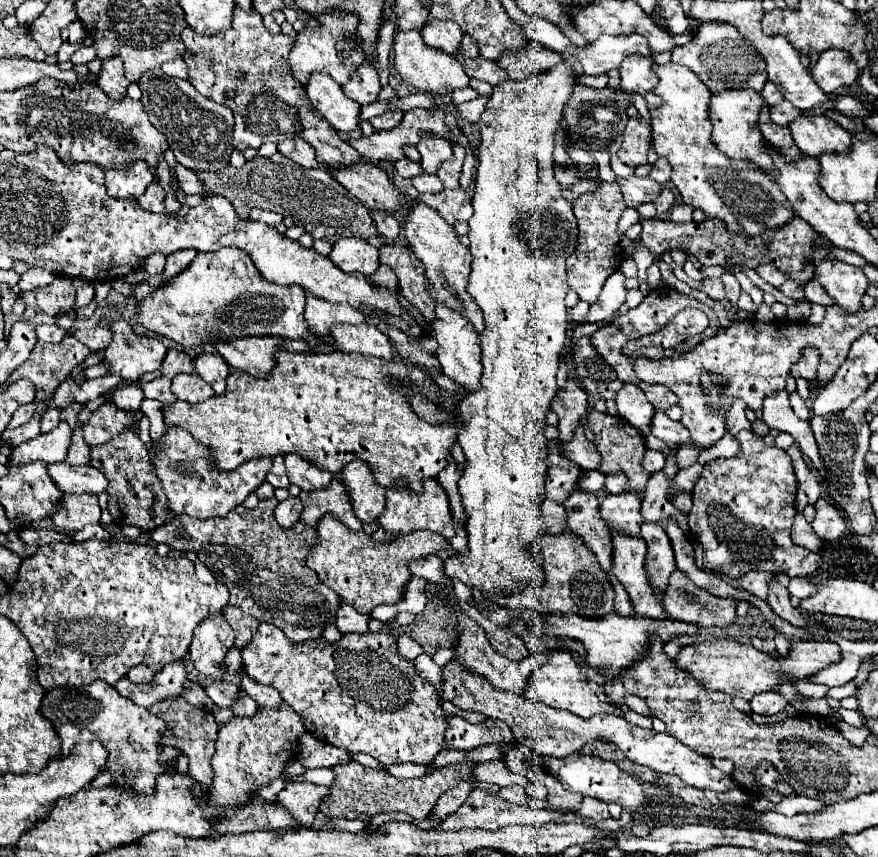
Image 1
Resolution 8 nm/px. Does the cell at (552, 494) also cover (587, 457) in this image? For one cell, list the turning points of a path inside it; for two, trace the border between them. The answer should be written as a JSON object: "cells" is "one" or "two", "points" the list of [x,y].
{"cells":"two","points":[[550,453],[559,453],[564,455],[565,458],[568,458],[568,461],[573,461],[576,465],[579,465],[582,468],[582,471]]}

